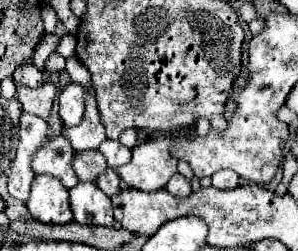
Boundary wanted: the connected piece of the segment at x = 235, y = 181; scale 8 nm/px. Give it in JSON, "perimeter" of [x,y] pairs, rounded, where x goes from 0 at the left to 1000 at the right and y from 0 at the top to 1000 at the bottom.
{"perimeter":[[[735,681],[708,713],[711,741],[728,753],[782,753],[802,737],[802,697],[789,697],[789,681]]]}

